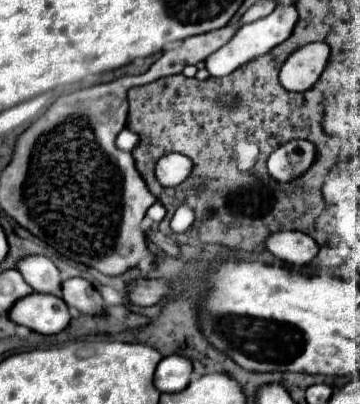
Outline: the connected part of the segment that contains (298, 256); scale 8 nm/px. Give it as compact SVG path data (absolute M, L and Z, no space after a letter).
M277 231L265 239L265 247L295 269L307 265L319 253L319 245L301 231Z

